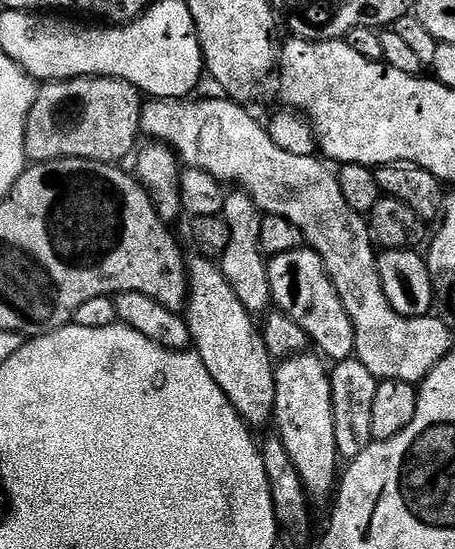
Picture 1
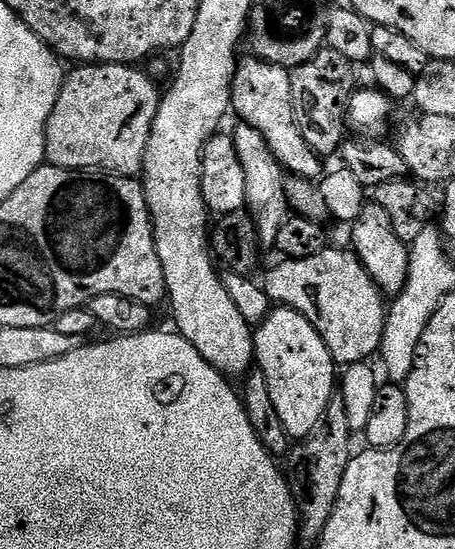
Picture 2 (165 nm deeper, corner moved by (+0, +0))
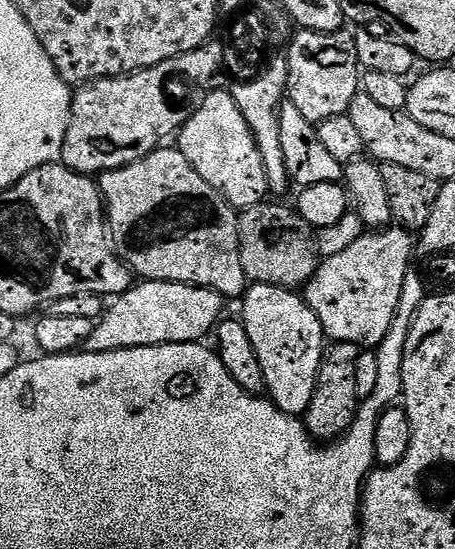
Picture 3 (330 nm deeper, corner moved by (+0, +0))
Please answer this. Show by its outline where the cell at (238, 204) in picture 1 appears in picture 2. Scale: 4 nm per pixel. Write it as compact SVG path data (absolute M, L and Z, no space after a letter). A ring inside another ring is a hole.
M243 122L237 123L236 132L231 133L234 150L238 150L238 162L242 162L242 174L246 174L246 212L256 223L260 234L261 245L275 245L278 230L288 220L290 209L286 194L286 174L274 158L270 146L266 146L266 138L254 130L254 126Z

